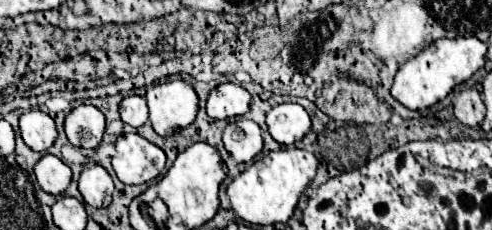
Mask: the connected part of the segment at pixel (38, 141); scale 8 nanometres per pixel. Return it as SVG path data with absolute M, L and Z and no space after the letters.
M31 109L23 113L19 119L19 127L23 141L37 153L45 153L57 139L55 121L39 109Z

